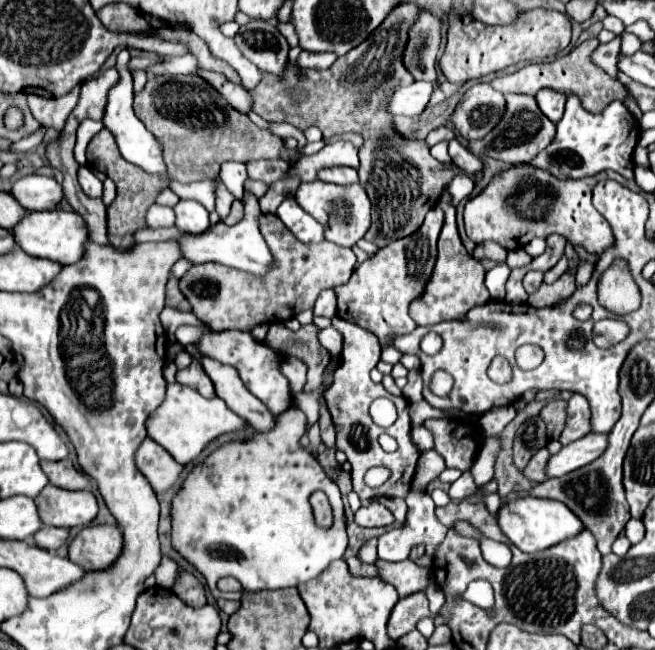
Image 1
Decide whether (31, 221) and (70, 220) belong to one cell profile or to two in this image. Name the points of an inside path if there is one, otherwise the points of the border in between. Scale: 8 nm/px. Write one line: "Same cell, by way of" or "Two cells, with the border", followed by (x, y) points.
Same cell, by way of (50, 232)

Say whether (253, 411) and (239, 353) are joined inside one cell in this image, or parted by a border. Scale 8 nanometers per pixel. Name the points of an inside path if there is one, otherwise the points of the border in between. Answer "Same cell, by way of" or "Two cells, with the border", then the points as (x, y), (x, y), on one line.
Two cells, with the border (204, 356), (218, 360), (222, 364), (233, 366), (238, 371), (244, 386), (260, 402), (263, 402), (264, 406), (275, 417)

